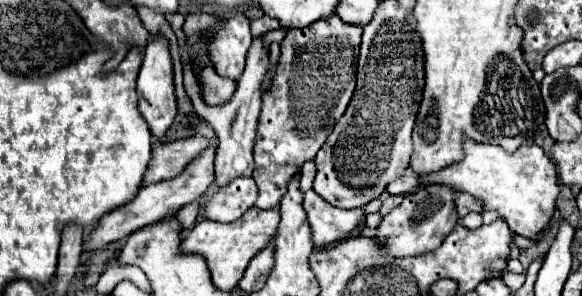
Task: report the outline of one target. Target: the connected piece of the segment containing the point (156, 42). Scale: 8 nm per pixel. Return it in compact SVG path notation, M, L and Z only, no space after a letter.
M151 37L145 47L143 65L137 79L137 95L139 95L139 111L147 121L151 135L155 139L161 139L165 131L173 125L173 119L177 115L177 101L173 89L173 65L171 65L171 55L165 37Z

